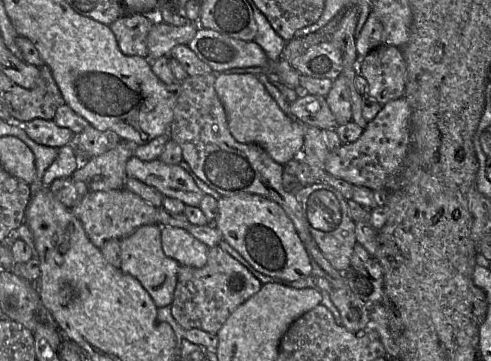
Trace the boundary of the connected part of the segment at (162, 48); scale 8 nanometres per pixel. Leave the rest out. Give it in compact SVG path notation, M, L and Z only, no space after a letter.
M155 20L147 36L147 59L154 61L168 56L169 52L178 45L187 45L196 35L198 22L188 22L183 26L173 26L160 20Z

